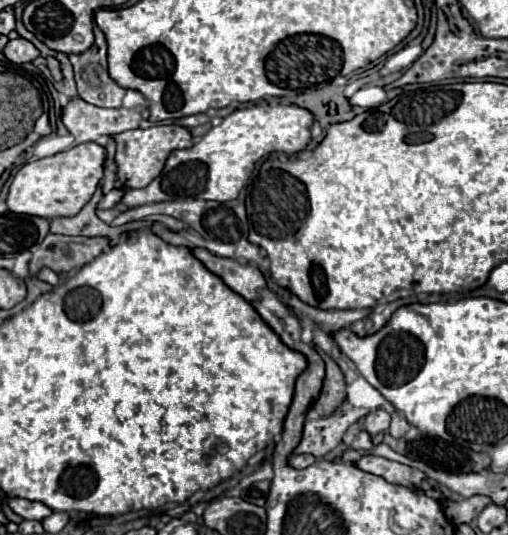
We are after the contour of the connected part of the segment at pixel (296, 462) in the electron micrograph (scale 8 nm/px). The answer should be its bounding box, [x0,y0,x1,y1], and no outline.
[287,454,315,470]

